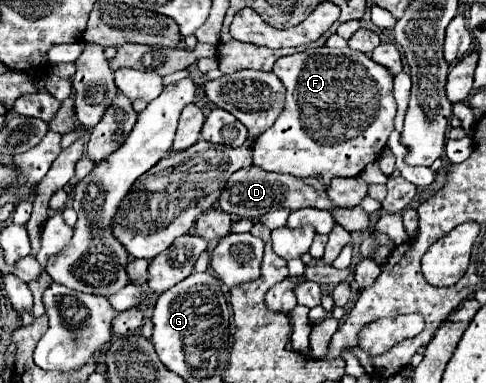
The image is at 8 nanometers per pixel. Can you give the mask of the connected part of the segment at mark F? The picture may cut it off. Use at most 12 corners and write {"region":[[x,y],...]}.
{"region":[[324,45],[280,57],[286,87],[254,165],[356,177],[394,131],[392,75]]}

